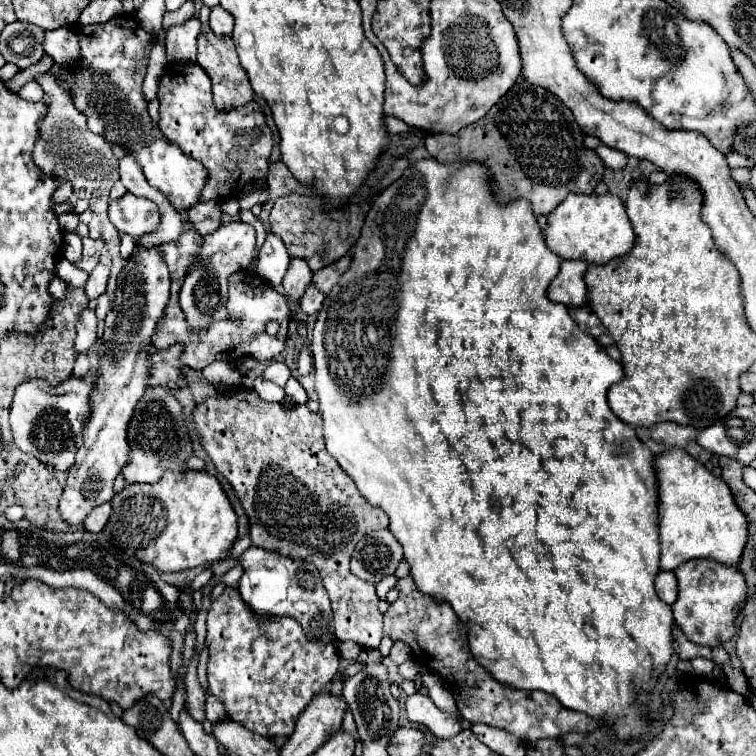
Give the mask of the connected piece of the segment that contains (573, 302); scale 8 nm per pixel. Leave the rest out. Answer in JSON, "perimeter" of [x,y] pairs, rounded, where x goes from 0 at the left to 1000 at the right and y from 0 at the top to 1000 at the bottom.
{"perimeter":[[[743,345],[741,361],[725,380],[725,396],[733,401],[743,401],[751,406],[770,406],[775,403],[775,380],[772,380],[772,345]]]}

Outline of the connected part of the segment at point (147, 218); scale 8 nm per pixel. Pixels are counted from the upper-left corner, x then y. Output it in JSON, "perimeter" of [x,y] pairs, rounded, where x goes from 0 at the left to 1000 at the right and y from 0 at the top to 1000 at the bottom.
{"perimeter":[[[167,255],[161,263],[146,266],[143,287],[156,306],[175,313],[204,308],[212,295],[209,274],[198,263],[180,261],[175,255]]]}

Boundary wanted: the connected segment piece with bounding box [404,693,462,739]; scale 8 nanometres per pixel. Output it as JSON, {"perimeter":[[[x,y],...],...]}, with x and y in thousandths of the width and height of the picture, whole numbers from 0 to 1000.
{"perimeter":[[[548,917],[537,925],[534,930],[534,940],[537,940],[537,951],[582,975],[582,978],[593,978],[593,975],[601,975],[603,970],[611,967],[611,959],[608,959],[608,951],[603,946],[595,946],[595,943],[585,943],[566,919],[558,919],[558,917]]]}

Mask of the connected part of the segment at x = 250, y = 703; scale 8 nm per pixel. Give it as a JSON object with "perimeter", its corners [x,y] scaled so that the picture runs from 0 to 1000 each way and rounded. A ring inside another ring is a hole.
{"perimeter":[[[299,776],[296,784],[283,792],[280,806],[275,808],[272,821],[272,853],[275,853],[275,917],[294,925],[299,943],[307,954],[317,956],[320,962],[349,972],[349,975],[368,975],[389,970],[392,951],[397,940],[413,927],[415,919],[434,906],[447,890],[447,858],[442,851],[418,851],[410,848],[397,824],[384,816],[362,816],[362,819],[344,819],[333,811],[333,806],[320,795],[315,779]]]}

